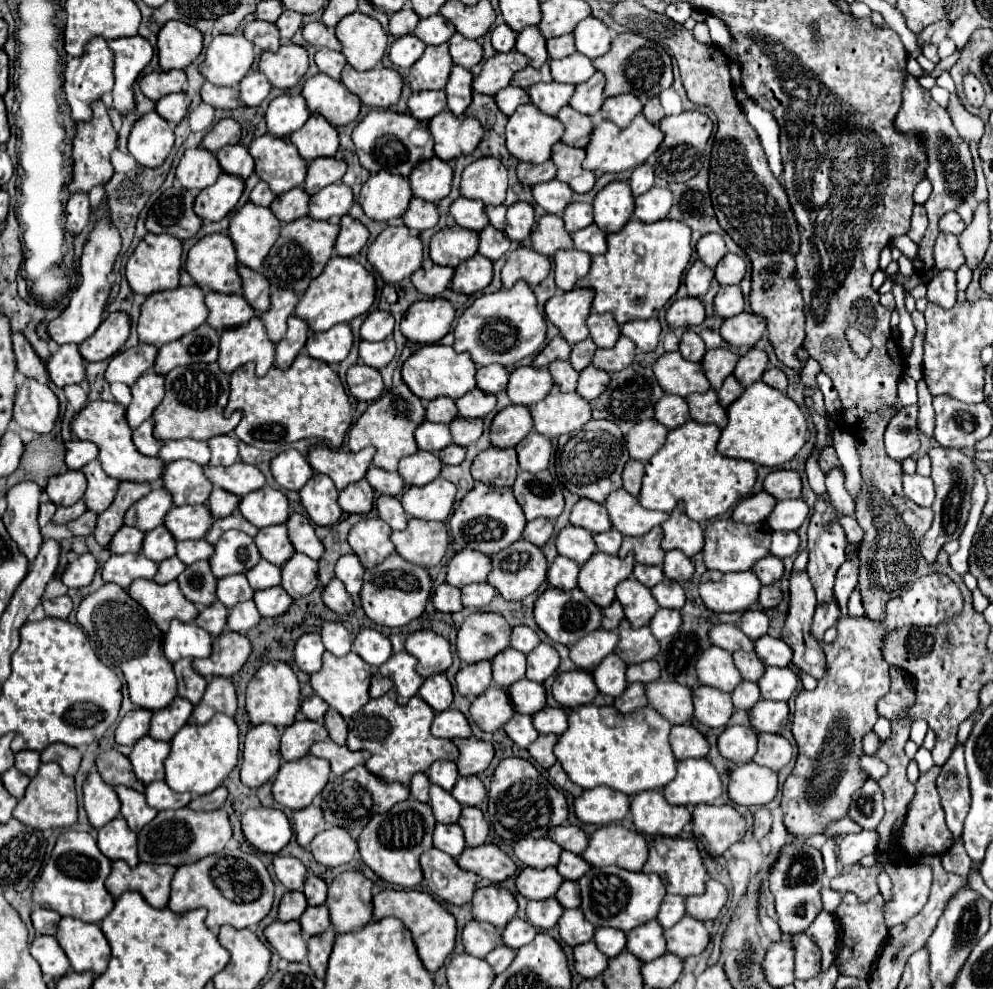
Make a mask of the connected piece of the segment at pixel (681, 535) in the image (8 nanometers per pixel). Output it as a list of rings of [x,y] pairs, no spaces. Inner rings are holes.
[[[678,503],[670,513],[670,519],[662,523],[662,531],[664,531],[662,539],[664,551],[678,549],[686,557],[694,557],[704,547],[704,531],[698,523],[686,517],[682,503]]]

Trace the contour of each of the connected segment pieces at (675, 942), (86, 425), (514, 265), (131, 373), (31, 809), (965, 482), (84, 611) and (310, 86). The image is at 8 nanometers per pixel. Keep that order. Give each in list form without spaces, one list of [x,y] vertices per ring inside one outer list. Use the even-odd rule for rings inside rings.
[[[688,915],[682,917],[678,925],[664,931],[664,937],[666,937],[666,949],[682,959],[702,953],[710,941],[710,935],[704,923],[698,919],[694,921],[694,917],[688,917]]]
[[[94,401],[88,403],[70,423],[70,431],[74,437],[82,439],[82,441],[92,441],[98,447],[98,459],[102,463],[102,469],[106,471],[106,475],[118,479],[118,481],[148,481],[154,483],[162,477],[162,469],[164,463],[154,457],[146,457],[142,453],[138,453],[138,449],[132,443],[132,429],[126,423],[124,417],[126,409],[120,403],[108,403],[108,401]]]
[[[518,247],[508,255],[506,265],[502,267],[502,287],[510,289],[516,281],[526,281],[530,287],[542,283],[550,273],[548,257],[536,253],[528,247]]]
[[[138,343],[136,347],[130,347],[122,353],[116,353],[110,359],[110,365],[106,369],[106,381],[108,383],[124,383],[124,385],[134,385],[136,379],[152,369],[154,359],[156,359],[158,347],[154,345],[146,345],[146,343]]]
[[[42,763],[36,777],[30,781],[24,797],[18,801],[14,809],[14,819],[22,821],[24,825],[30,825],[34,829],[64,829],[72,827],[78,819],[76,815],[76,791],[74,791],[74,777],[64,775],[60,765],[54,763]]]
[[[936,447],[936,449],[930,449],[930,461],[932,461],[932,481],[936,485],[936,499],[932,503],[932,511],[934,511],[934,521],[932,521],[932,527],[924,533],[922,541],[920,541],[920,551],[922,551],[922,557],[928,561],[928,563],[934,563],[936,561],[936,555],[938,551],[942,549],[944,543],[948,541],[954,541],[960,537],[964,525],[966,525],[966,519],[968,519],[968,511],[970,511],[970,489],[974,485],[974,459],[964,455],[962,451],[958,449],[944,449],[944,447]]]
[[[106,583],[96,593],[84,597],[76,619],[86,631],[92,647],[98,651],[98,657],[112,669],[120,669],[124,673],[134,705],[158,711],[176,699],[176,675],[172,671],[172,663],[162,651],[162,631],[122,587]]]
[[[324,73],[306,79],[302,97],[310,113],[322,115],[332,125],[346,125],[354,121],[360,111],[358,97],[354,97],[340,81],[326,77]]]

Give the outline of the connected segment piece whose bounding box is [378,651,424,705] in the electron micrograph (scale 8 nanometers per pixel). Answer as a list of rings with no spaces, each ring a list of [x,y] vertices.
[[[402,651],[392,655],[378,671],[394,681],[394,689],[398,695],[398,705],[406,705],[410,697],[414,697],[424,683],[424,679],[416,673],[416,657]]]

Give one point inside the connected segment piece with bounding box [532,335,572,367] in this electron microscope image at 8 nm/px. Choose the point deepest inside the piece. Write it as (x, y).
(557, 348)

